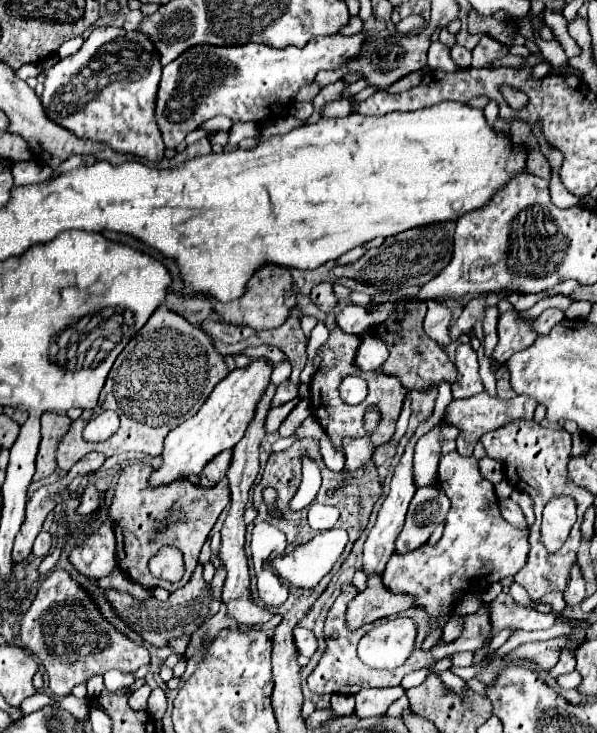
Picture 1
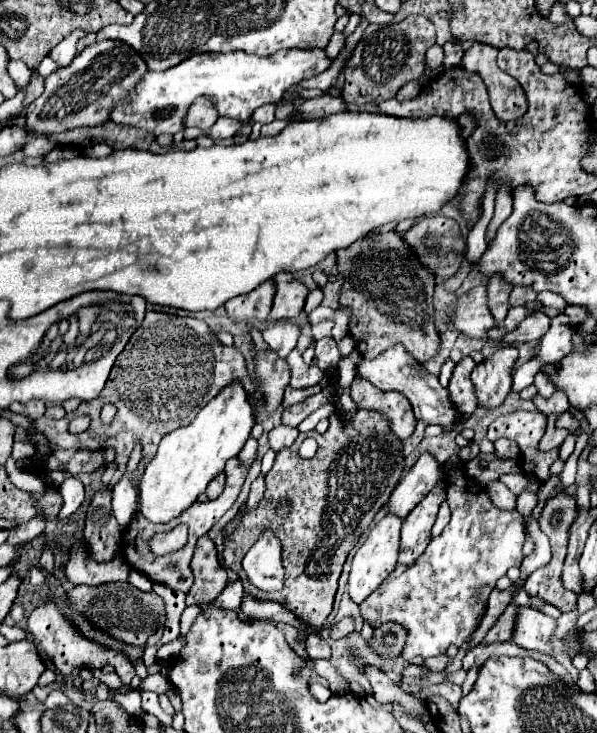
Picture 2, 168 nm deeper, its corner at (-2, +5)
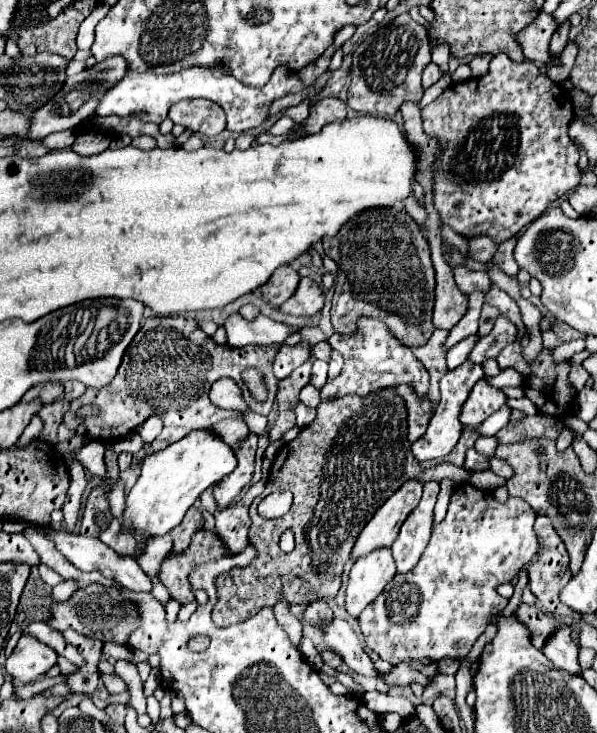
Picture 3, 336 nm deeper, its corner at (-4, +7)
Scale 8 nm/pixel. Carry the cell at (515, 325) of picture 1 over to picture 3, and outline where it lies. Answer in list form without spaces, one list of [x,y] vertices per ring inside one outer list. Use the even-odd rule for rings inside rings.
[[[481,378],[475,388],[471,390],[465,406],[463,406],[463,412],[461,412],[461,422],[465,426],[477,426],[481,424],[487,416],[491,416],[495,410],[499,410],[503,404],[505,404],[507,396],[493,388],[487,378]]]

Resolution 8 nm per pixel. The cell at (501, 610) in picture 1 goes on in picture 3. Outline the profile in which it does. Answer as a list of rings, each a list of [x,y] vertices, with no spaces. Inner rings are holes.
[[[569,626],[557,628],[543,644],[543,654],[555,664],[555,668],[563,668],[571,674],[579,674],[581,666],[577,662],[577,646],[569,636]]]

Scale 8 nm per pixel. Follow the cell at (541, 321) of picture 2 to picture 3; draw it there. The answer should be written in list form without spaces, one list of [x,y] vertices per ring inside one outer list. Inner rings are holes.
[[[503,316],[497,318],[493,330],[487,336],[481,336],[475,344],[473,352],[469,354],[469,360],[475,364],[485,362],[487,358],[497,358],[499,352],[517,340],[517,326],[509,320],[503,320]]]

